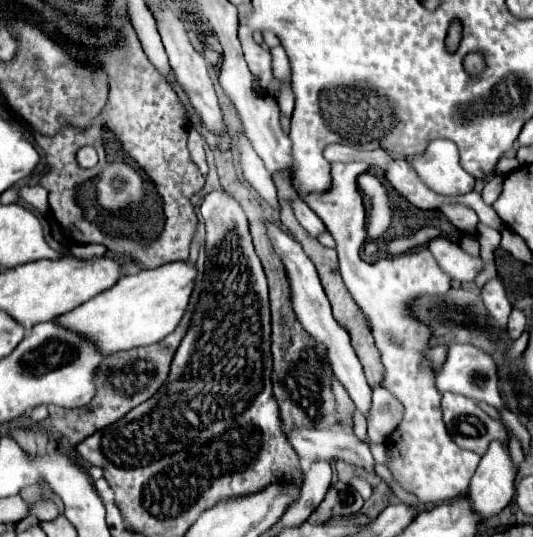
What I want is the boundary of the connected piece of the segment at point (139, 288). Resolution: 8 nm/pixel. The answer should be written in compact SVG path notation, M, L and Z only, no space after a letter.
M187 261L165 263L155 269L143 269L135 275L121 277L107 291L99 293L97 297L89 299L73 311L59 315L55 323L91 341L103 355L141 345L153 345L167 337L167 333L171 333L181 321L189 295L193 291L193 279L195 267Z

